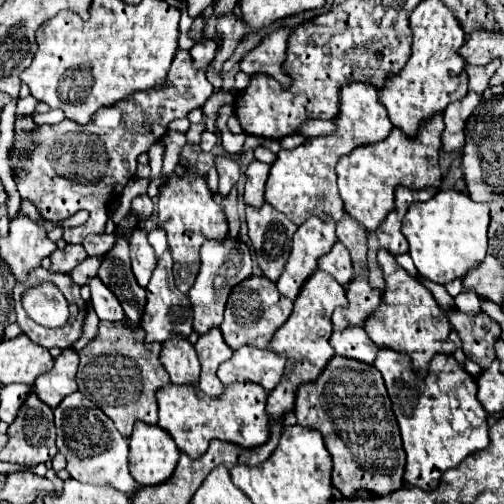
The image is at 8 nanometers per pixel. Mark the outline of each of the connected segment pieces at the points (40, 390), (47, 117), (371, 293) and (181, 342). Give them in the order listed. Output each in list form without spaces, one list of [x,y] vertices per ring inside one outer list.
[[[65,348],[61,356],[55,360],[53,370],[37,378],[35,394],[39,396],[39,400],[51,408],[57,408],[65,396],[77,392],[77,382],[75,382],[77,366],[79,366],[77,352]]]
[[[49,110],[45,114],[39,114],[39,112],[33,112],[33,118],[37,118],[37,126],[41,124],[57,124],[63,120],[63,112],[61,110]]]
[[[367,272],[355,276],[355,280],[347,287],[349,306],[345,310],[333,312],[335,330],[343,330],[349,326],[363,326],[365,320],[377,310],[381,302],[381,294],[373,290],[367,282]]]
[[[173,336],[163,344],[161,362],[171,376],[173,384],[197,384],[199,382],[199,358],[187,338]]]

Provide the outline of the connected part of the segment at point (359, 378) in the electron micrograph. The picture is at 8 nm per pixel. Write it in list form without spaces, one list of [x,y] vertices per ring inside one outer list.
[[[335,356],[315,382],[299,388],[295,416],[299,426],[321,432],[333,458],[333,486],[343,498],[355,498],[361,490],[385,496],[403,486],[405,450],[387,388],[375,366]]]

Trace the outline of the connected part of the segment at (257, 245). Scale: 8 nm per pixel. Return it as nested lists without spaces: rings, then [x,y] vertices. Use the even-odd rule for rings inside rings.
[[[263,204],[261,210],[249,210],[247,206],[247,228],[263,276],[277,282],[289,258],[291,240],[297,226],[279,210]]]

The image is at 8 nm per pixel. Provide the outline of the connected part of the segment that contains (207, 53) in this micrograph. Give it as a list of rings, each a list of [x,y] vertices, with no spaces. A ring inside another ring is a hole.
[[[205,40],[205,42],[197,42],[197,46],[193,46],[189,50],[191,54],[191,60],[193,60],[193,66],[197,70],[205,70],[213,58],[215,58],[215,50],[217,50],[217,44],[213,40]]]

